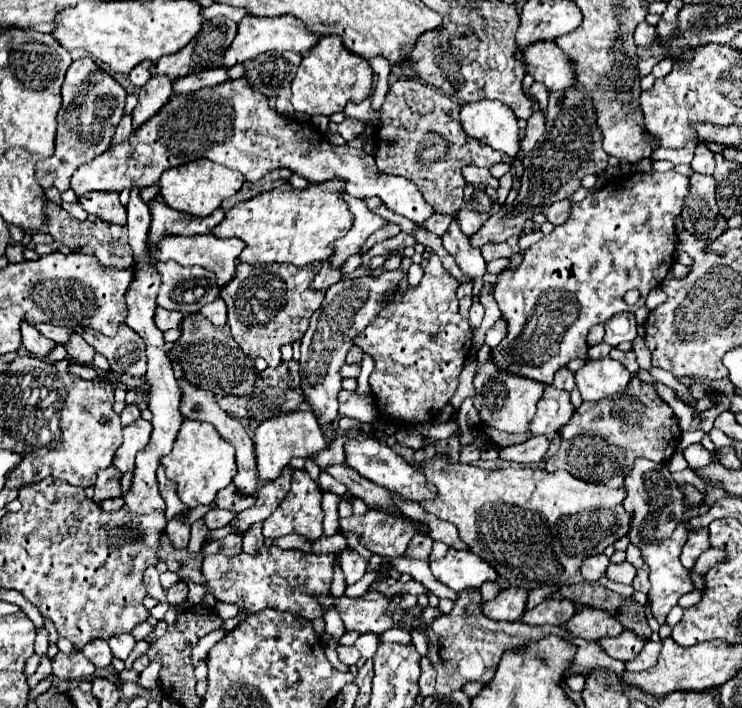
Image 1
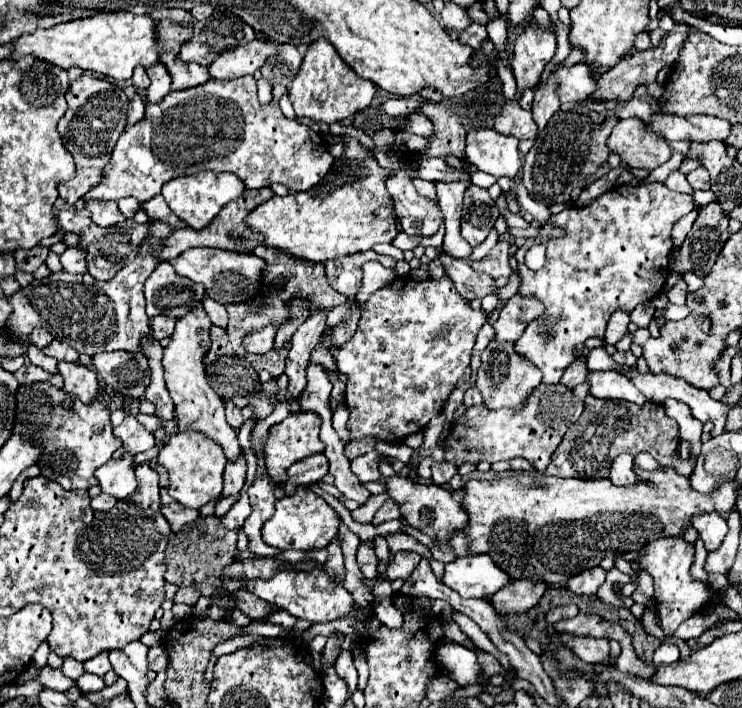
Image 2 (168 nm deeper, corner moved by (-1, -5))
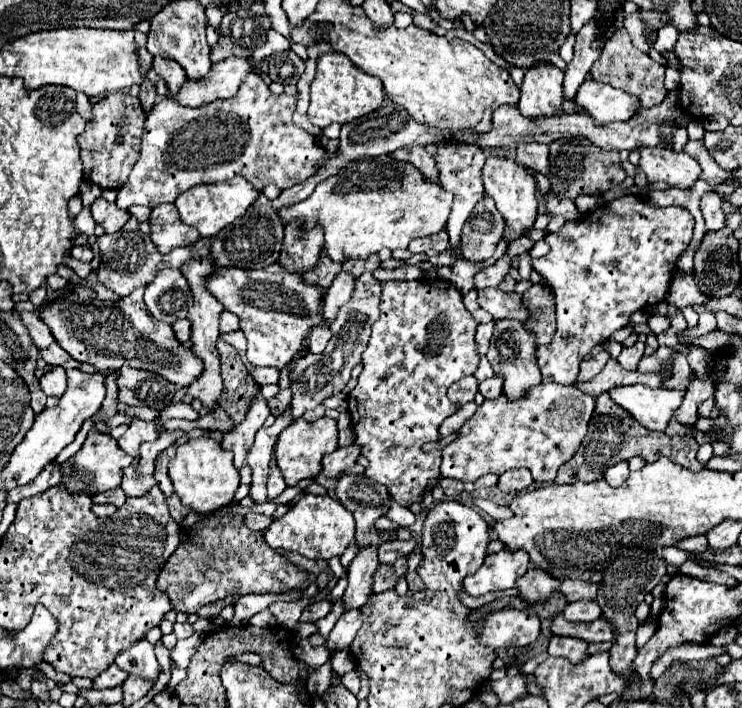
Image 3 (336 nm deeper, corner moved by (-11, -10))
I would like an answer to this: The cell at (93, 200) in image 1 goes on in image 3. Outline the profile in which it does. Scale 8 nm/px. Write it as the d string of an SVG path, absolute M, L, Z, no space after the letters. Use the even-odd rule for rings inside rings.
M99 197L93 205L91 205L91 215L97 223L103 225L105 233L115 233L119 231L127 221L129 221L129 211L123 211L123 209L117 209L115 203L109 203L105 201L103 197Z

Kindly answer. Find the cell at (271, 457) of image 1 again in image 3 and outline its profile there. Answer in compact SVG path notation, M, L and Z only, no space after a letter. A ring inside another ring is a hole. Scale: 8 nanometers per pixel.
M321 417L313 423L307 423L305 419L297 419L291 427L287 427L277 443L275 443L275 463L283 473L283 479L287 485L297 485L303 479L315 477L321 471L321 457L327 453L333 453L337 449L337 423L335 419Z

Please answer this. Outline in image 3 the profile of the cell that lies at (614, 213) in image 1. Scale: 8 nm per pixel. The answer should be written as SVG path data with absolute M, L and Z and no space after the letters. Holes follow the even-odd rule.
M623 195L593 213L577 221L567 221L557 233L547 233L543 239L551 245L551 251L545 257L533 259L533 269L543 277L545 285L555 293L555 311L557 311L557 333L549 345L537 347L539 369L543 373L543 383L573 385L575 375L579 373L579 363L595 345L605 343L617 329L625 327L631 313L639 309L649 309L665 299L669 291L671 273L675 273L677 257L687 249L693 235L695 219L685 207L657 207L639 195ZM561 239L573 239L573 245L563 243ZM579 289L579 297L577 297Z

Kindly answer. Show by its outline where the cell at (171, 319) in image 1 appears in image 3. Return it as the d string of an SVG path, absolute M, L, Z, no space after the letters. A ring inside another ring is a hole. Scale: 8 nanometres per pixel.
M181 319L181 321L175 321L173 323L173 331L175 331L175 335L177 335L177 339L181 341L181 343L185 343L185 341L189 341L189 331L191 331L191 323L187 321L187 319Z

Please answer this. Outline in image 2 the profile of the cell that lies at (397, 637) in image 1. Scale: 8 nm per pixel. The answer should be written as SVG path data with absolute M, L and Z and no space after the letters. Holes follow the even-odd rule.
M384 598L374 603L375 616L389 628L400 628L403 624L403 614L394 608L391 599Z

